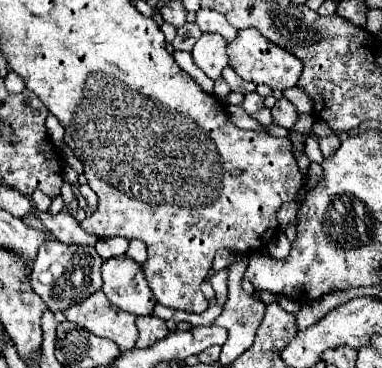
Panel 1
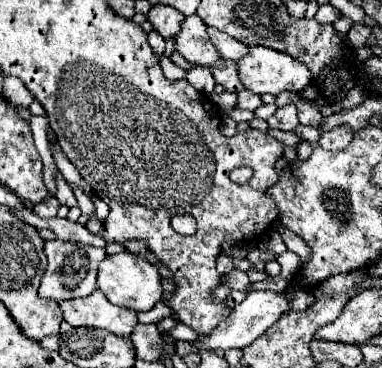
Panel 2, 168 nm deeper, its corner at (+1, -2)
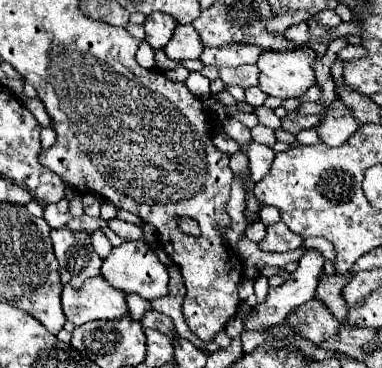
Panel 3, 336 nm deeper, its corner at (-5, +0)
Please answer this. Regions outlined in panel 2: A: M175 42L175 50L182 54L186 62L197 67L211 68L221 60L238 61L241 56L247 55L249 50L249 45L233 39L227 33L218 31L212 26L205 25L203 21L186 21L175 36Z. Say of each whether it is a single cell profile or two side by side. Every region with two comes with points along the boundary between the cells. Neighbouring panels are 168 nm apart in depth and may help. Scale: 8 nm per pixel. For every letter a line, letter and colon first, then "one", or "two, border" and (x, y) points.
A: two, border (207, 26), (206, 33), (217, 49), (221, 59)

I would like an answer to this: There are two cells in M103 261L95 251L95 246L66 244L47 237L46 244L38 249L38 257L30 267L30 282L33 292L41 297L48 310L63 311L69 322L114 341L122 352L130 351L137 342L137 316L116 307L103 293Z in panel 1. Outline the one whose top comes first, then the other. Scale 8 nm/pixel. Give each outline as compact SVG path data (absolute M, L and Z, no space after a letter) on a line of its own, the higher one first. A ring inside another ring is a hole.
M47 237L46 244L38 249L38 257L30 267L33 292L41 297L51 312L65 311L71 305L76 305L96 291L102 290L103 261L104 259L95 251L95 246L66 244Z
M102 290L71 305L63 313L69 322L114 341L122 352L135 348L138 336L137 316L116 307Z

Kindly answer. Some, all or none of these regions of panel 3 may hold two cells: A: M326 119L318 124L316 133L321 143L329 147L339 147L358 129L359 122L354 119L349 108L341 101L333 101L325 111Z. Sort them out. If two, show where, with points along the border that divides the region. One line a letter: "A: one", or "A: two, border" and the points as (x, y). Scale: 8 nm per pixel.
A: one

